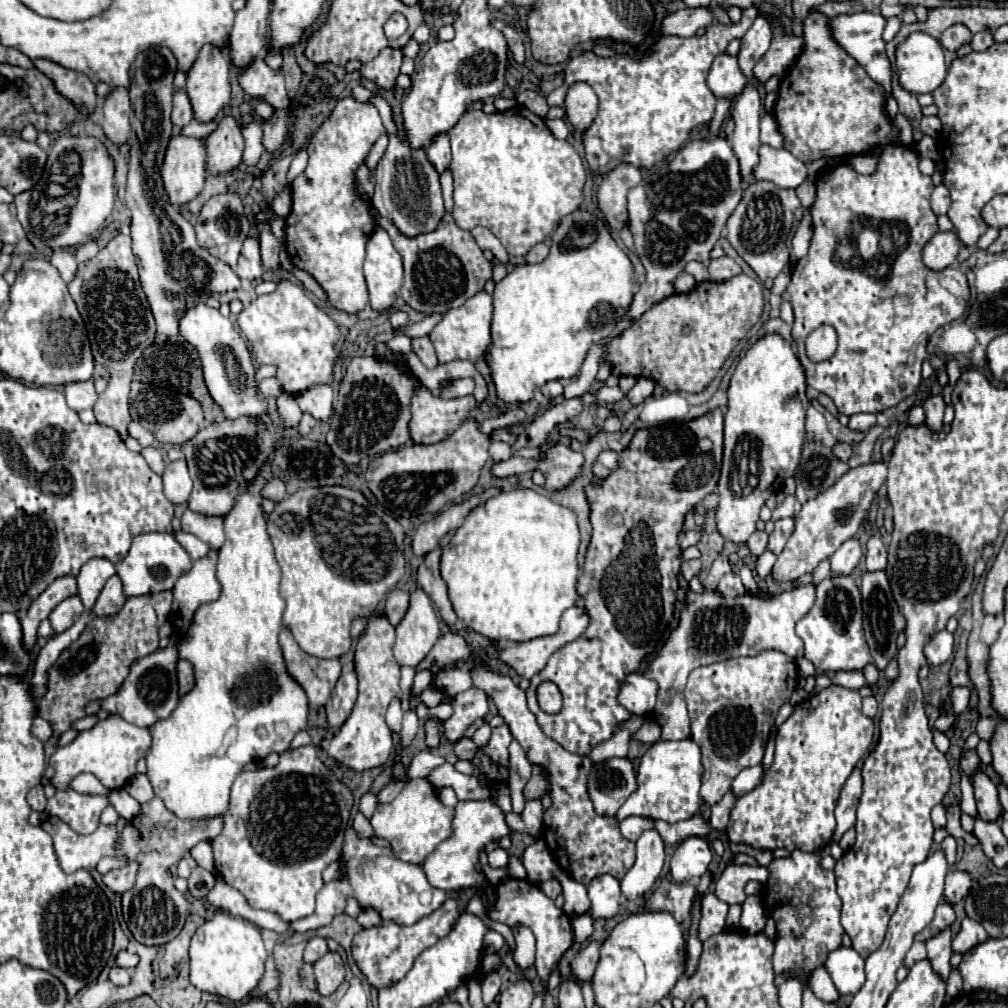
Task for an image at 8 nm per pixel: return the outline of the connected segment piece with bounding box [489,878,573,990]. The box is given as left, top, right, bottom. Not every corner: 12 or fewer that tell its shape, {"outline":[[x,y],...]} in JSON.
{"outline":[[529,880],[495,886],[495,912],[509,928],[537,938],[537,976],[551,972],[573,944],[563,910]]}

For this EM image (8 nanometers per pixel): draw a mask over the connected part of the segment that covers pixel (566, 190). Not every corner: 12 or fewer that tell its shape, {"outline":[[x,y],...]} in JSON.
{"outline":[[513,106],[451,138],[453,218],[525,256],[583,202],[569,140]]}

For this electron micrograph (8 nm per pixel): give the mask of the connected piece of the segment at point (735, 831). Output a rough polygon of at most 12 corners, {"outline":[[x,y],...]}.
{"outline":[[829,686],[779,726],[731,842],[813,852],[875,724]]}

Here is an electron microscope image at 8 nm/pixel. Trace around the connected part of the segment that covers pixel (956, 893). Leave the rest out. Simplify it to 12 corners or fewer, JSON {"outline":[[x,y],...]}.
{"outline":[[949,872],[945,900],[959,902],[969,892],[967,872]]}

